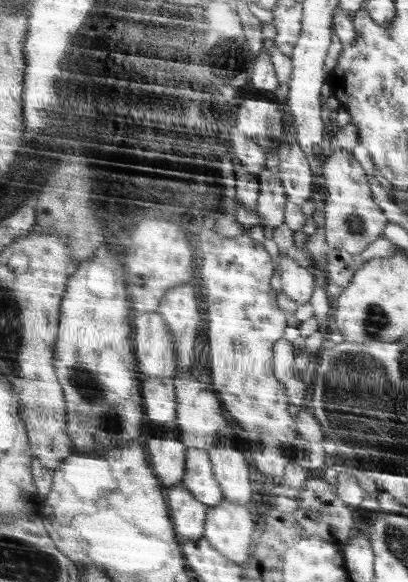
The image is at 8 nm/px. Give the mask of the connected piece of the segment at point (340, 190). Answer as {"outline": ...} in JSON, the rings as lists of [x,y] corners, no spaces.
{"outline":[[[331,143],[332,153],[325,161],[324,173],[326,187],[326,248],[344,249],[355,255],[363,253],[371,243],[384,234],[387,223],[391,222],[384,208],[377,203],[372,190],[372,178],[367,175],[363,165],[355,159],[351,148]]]}

